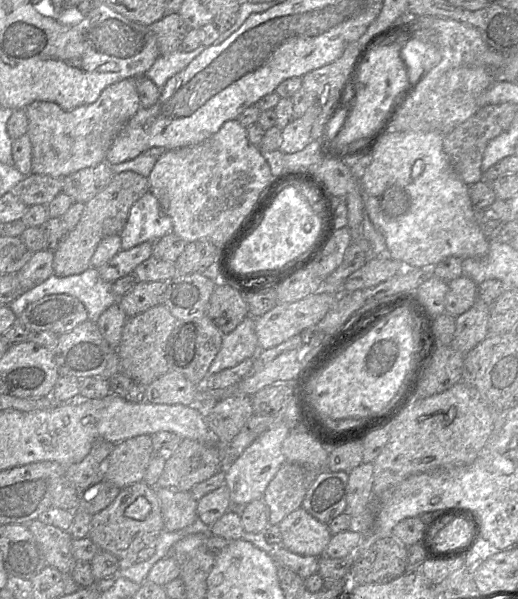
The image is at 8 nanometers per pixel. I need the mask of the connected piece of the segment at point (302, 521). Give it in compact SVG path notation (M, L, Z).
M302 508L287 515L278 525L281 546L300 556L320 558L329 544L328 524L322 524Z

